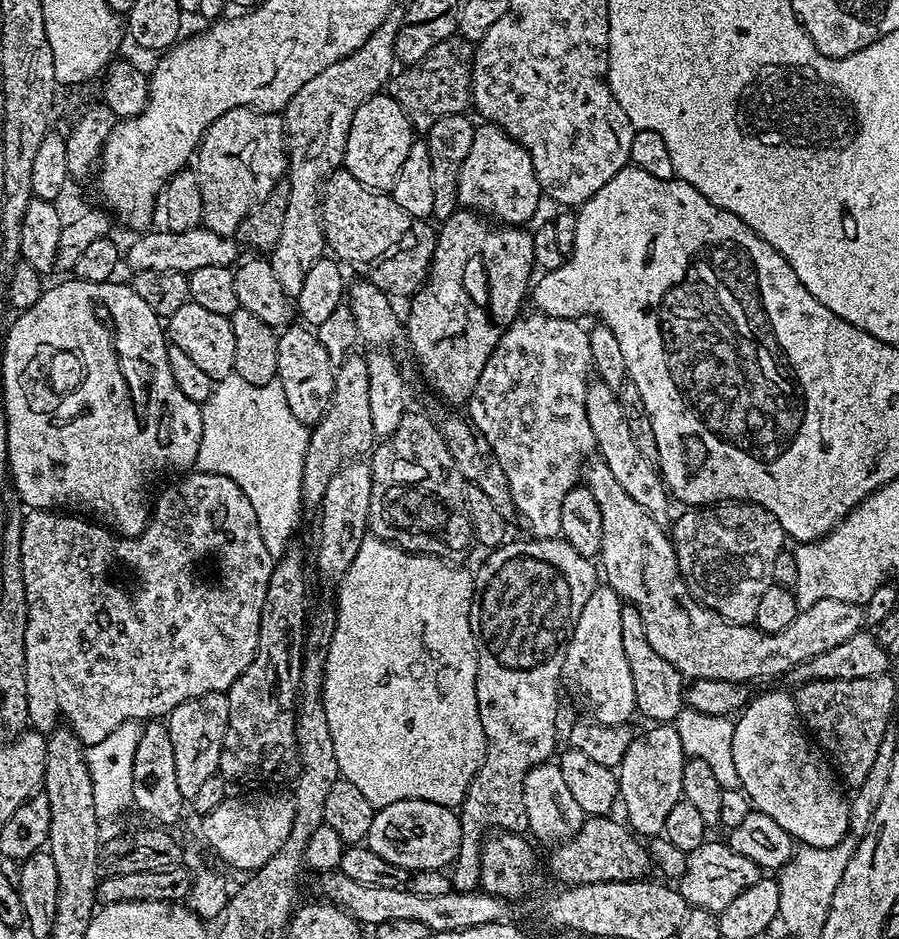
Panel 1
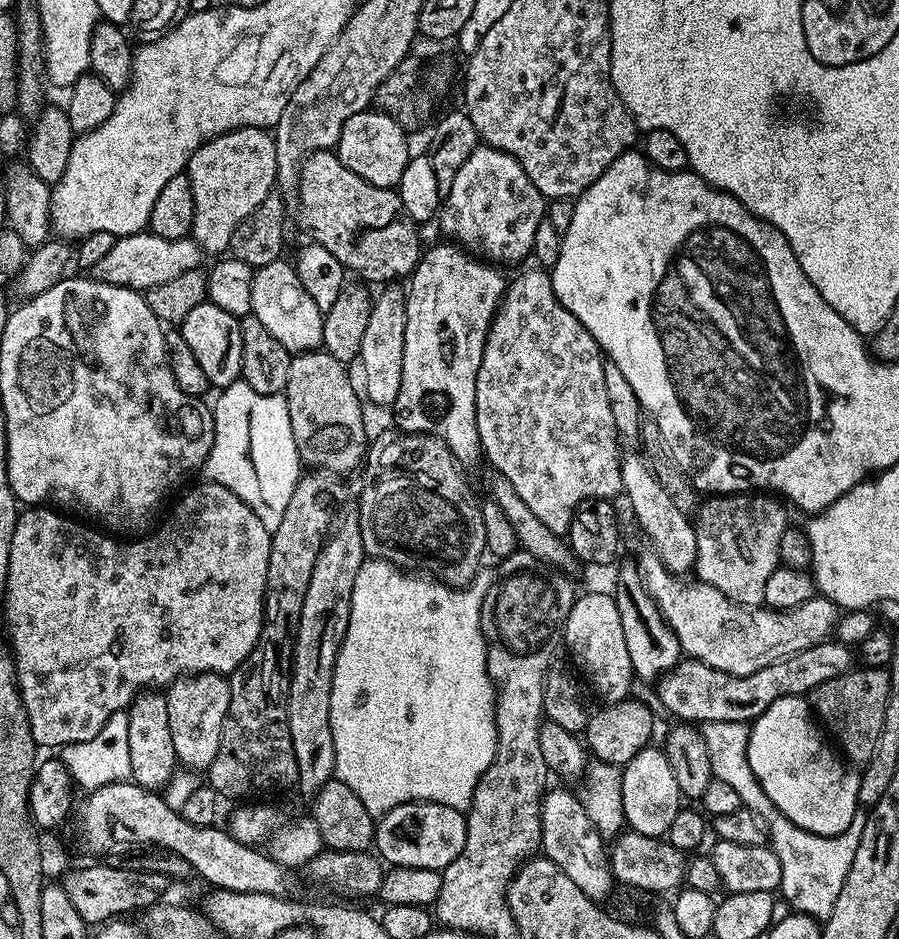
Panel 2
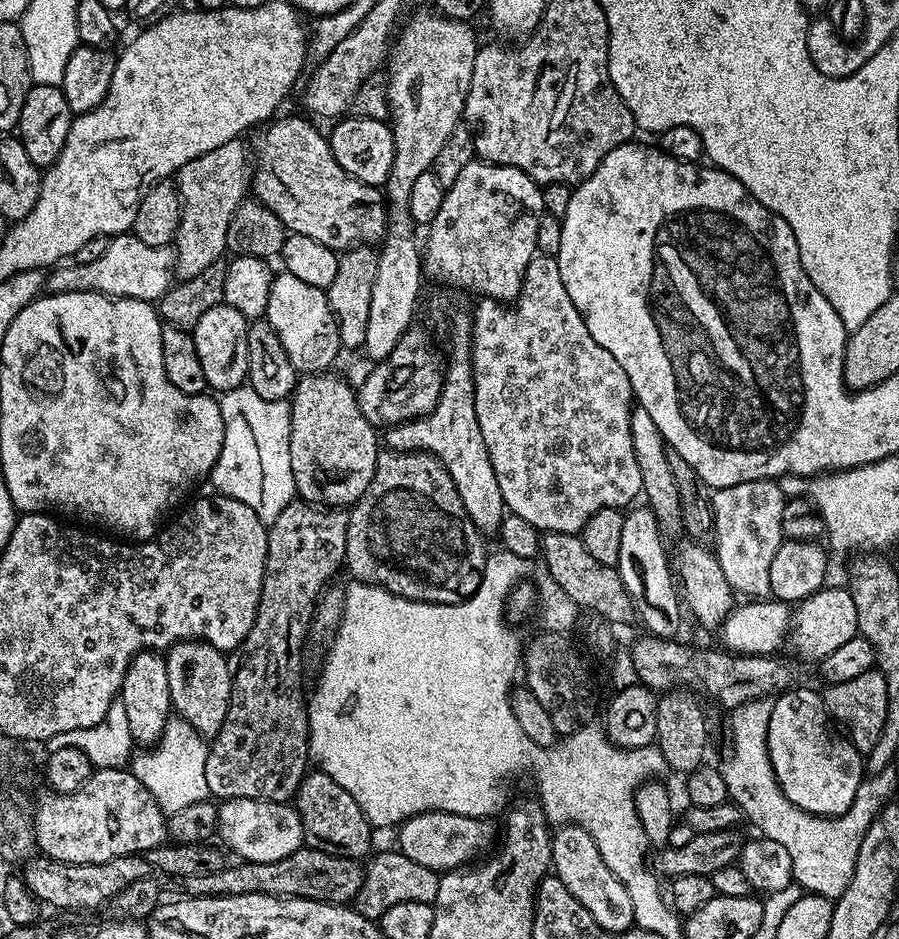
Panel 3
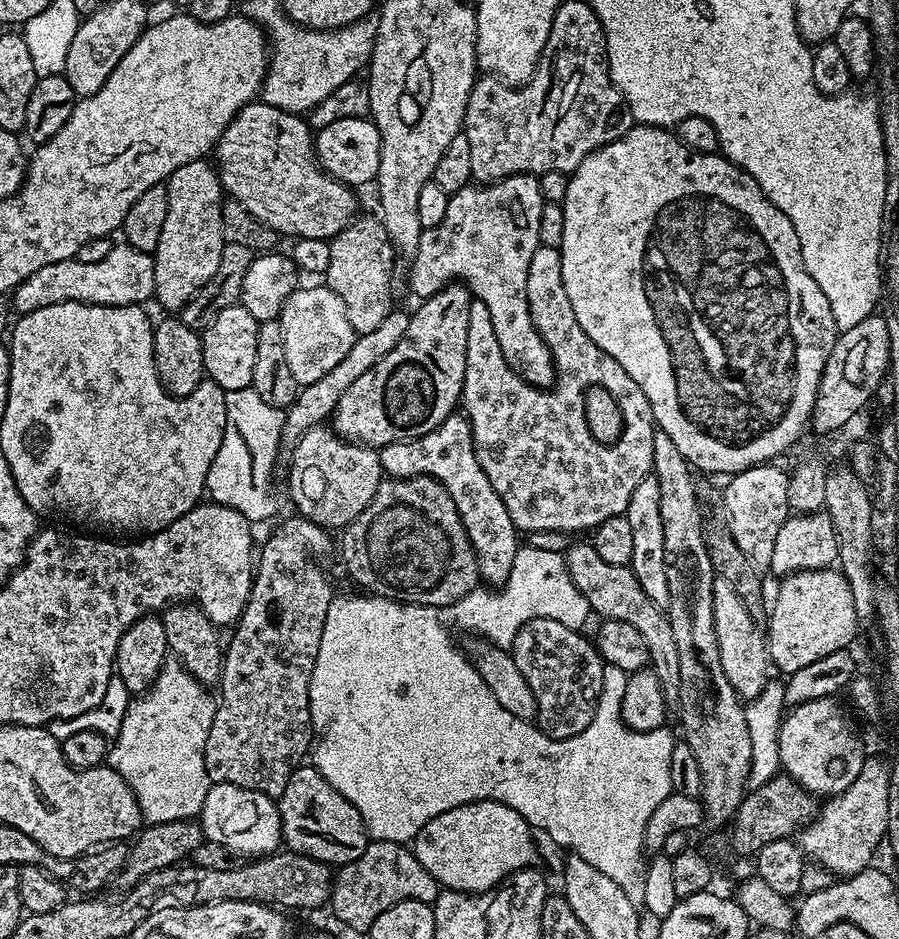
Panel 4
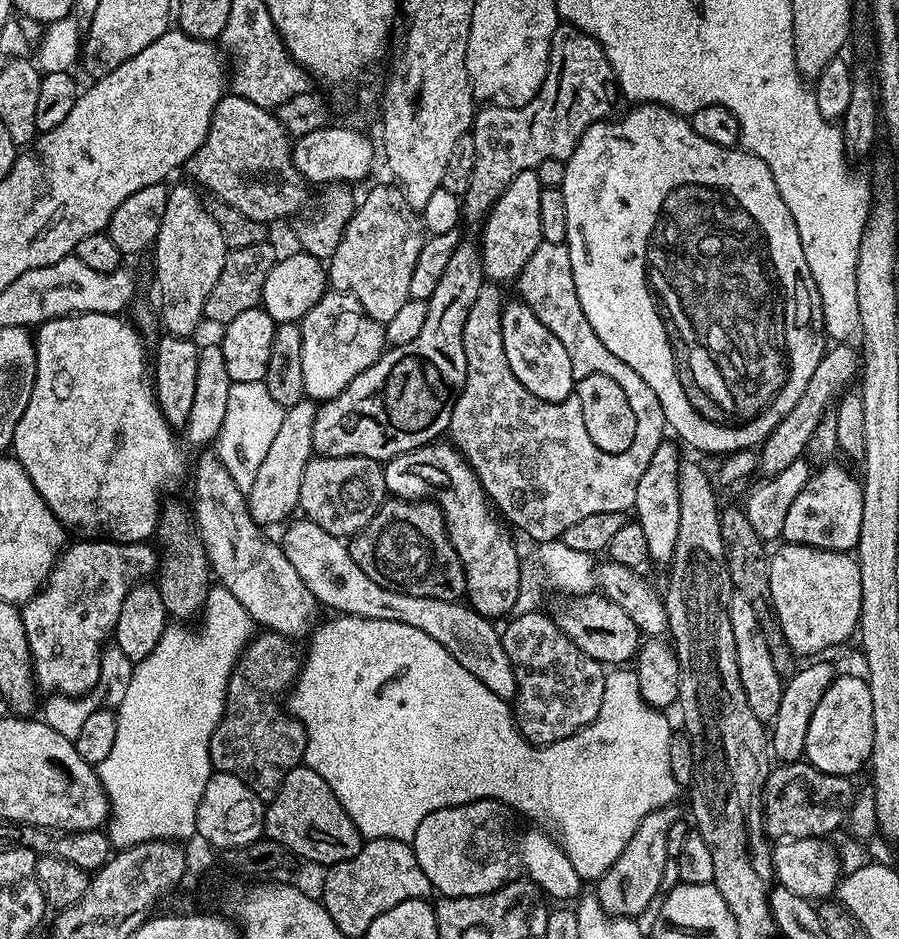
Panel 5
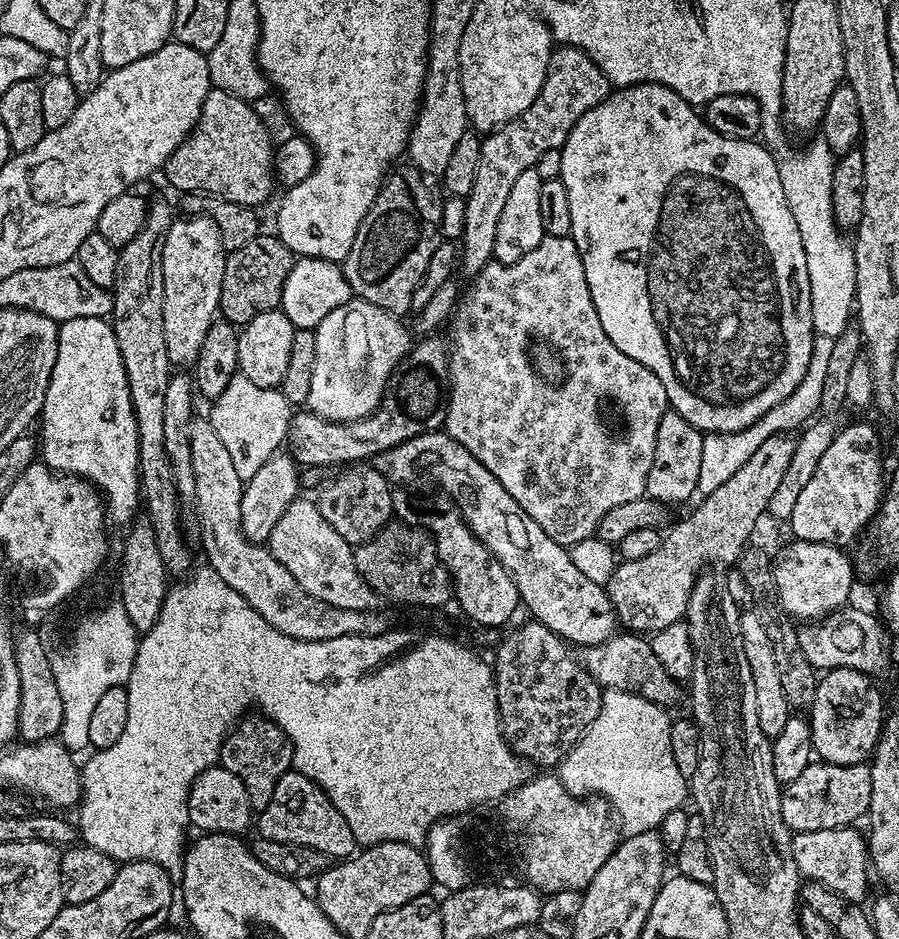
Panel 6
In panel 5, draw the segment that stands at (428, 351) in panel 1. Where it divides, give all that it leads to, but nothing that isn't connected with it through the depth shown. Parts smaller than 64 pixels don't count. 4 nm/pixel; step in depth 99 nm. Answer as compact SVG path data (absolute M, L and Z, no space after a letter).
M444 442L423 444L387 461L384 464L385 489L396 498L427 498L440 507L448 537L466 574L467 605L484 617L511 617L517 611L522 567L522 559L512 541L513 533L494 511L475 470L468 465L468 459L451 443L440 443Z

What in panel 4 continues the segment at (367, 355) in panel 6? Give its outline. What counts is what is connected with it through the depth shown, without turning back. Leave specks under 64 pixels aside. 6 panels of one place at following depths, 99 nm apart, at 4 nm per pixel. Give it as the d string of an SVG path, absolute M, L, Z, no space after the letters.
M326 286L297 287L282 306L278 319L282 336L286 338L286 362L290 365L290 374L294 374L300 386L318 382L322 374L330 374L330 370L334 370L334 366L338 366L338 362L350 354L358 335L354 326L350 326L350 318L346 318L342 298L338 298L338 294Z

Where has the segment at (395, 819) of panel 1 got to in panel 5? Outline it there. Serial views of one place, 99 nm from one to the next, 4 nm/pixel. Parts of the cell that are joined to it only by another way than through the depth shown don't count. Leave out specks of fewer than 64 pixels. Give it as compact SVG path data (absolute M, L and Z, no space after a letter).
M475 800L434 810L422 818L410 841L418 866L441 897L485 896L497 892L503 884L527 878L553 901L575 901L581 895L582 881L574 862L566 858L563 848L547 831L523 828L516 819L517 813L497 800Z

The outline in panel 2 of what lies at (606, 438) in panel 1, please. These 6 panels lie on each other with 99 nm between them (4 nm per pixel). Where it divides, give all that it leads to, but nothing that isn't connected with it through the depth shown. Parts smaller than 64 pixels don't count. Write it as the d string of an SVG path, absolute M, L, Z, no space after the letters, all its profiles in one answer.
M625 451L620 457L620 469L622 470L622 492L628 495L628 504L636 515L638 523L644 527L649 538L652 539L655 555L660 561L677 574L688 574L696 567L696 529L693 521L670 499L670 494L662 490L662 482L652 473L648 461L639 451Z

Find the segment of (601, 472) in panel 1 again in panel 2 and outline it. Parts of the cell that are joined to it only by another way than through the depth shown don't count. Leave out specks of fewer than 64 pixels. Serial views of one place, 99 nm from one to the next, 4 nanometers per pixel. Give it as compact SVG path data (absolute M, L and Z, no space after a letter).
M655 554L638 560L638 567L648 593L678 638L681 653L726 674L754 674L774 662L821 644L837 631L837 623L842 616L841 609L833 600L819 594L813 594L806 602L802 602L802 606L794 606L785 612L767 606L745 608L743 604L736 604L728 596L722 595L714 586L696 578L692 578L692 581L681 578Z

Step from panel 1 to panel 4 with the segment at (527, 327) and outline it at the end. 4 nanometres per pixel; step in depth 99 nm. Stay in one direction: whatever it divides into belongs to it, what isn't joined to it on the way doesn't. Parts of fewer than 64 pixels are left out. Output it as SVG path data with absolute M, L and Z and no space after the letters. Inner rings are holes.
M540 247L530 258L530 274L526 278L526 294L530 302L530 314L534 326L538 326L538 334L550 346L552 357L556 363L556 383L550 388L536 388L527 384L502 358L502 346L498 346L498 338L494 338L494 326L490 318L490 310L482 301L473 299L470 306L470 326L466 330L466 378L462 393L462 412L472 424L472 441L478 454L478 462L482 470L486 470L486 478L490 478L490 486L498 490L498 498L502 498L502 506L506 506L506 514L514 522L521 533L549 532L558 530L569 534L577 534L583 528L595 530L606 518L623 516L627 513L630 494L634 494L634 486L642 482L652 472L654 456L654 434L658 431L656 421L652 419L652 407L642 394L638 382L606 354L578 326L578 318L574 318L574 306L570 306L570 298L566 294L566 286L562 286L562 258L558 248ZM592 390L602 390L614 404L618 412L618 394L624 400L624 418L600 418L606 410L596 410L596 428L604 428L608 440L604 442L592 430L590 416L586 415L586 401Z

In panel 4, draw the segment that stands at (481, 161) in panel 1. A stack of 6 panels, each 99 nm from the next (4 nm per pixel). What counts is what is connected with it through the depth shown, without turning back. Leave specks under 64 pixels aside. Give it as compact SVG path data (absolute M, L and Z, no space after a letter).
M521 174L495 180L492 184L469 186L451 193L448 197L446 214L436 228L425 228L418 238L418 246L411 253L412 265L408 268L408 288L421 301L438 294L446 285L459 282L482 301L494 326L494 338L502 346L502 358L527 384L536 388L550 388L556 383L556 363L550 346L538 334L530 314L530 302L526 294L526 278L530 274L530 258L542 247L538 238L538 222L542 218L545 200L540 193L540 182L535 175Z

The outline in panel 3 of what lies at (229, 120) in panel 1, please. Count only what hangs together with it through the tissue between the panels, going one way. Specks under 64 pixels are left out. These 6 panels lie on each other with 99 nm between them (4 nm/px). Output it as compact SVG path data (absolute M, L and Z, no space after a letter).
M237 138L226 142L222 146L218 146L218 150L210 150L206 154L202 154L198 158L194 158L190 162L186 162L180 167L180 171L176 173L174 179L176 181L176 189L180 191L180 201L182 201L182 218L178 224L178 234L176 235L174 241L174 251L175 251L175 275L179 277L180 280L189 280L194 278L194 274L202 274L202 270L206 270L208 266L212 263L219 261L221 257L225 255L226 252L226 230L230 230L230 218L238 210L238 206L244 203L246 197L250 192L250 185L254 180L254 160L250 155L250 148L244 145L245 141L243 139Z

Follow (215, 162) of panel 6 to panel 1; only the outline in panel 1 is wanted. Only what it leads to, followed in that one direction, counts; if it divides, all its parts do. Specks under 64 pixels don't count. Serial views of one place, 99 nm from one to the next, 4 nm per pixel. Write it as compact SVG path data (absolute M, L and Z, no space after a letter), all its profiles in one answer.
M337 170L324 181L320 193L320 222L324 226L324 243L327 251L337 261L345 265L352 264L357 277L370 281L383 292L393 297L408 298L428 279L428 268L432 265L432 255L436 249L437 229L431 228L428 220L419 220L406 214L406 210L402 210L402 206L398 206L398 202L394 202L388 192L377 192L362 186L358 178L346 171Z

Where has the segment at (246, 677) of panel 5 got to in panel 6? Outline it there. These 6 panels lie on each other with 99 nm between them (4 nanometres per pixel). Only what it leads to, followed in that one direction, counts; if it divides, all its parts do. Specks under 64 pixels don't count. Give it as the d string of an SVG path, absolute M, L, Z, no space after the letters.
M263 714L252 715L245 715L225 735L218 764L219 767L230 770L234 778L242 781L242 786L246 786L246 798L250 798L253 813L259 814L270 803L278 778L291 769L293 750L288 736L274 721Z

